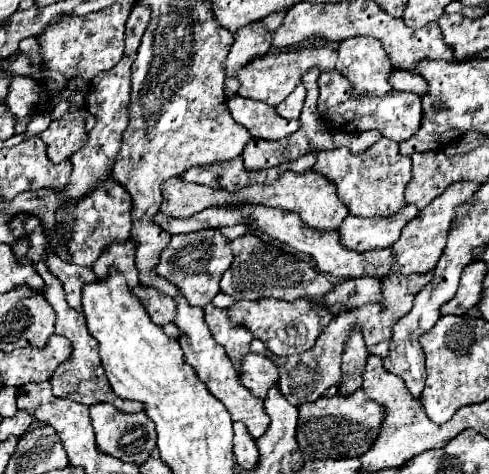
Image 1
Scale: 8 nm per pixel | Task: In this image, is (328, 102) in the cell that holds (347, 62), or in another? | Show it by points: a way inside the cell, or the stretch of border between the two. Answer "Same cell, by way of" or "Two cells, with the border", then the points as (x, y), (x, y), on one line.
Two cells, with the border (336, 69), (345, 76), (348, 83), (351, 83), (352, 95), (355, 98), (376, 98), (387, 95), (387, 92), (390, 92), (392, 89)

